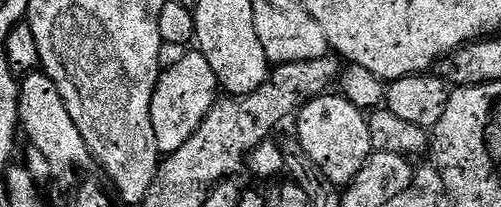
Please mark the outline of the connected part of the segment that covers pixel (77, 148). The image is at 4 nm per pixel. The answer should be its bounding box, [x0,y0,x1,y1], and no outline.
[18,70,90,168]

